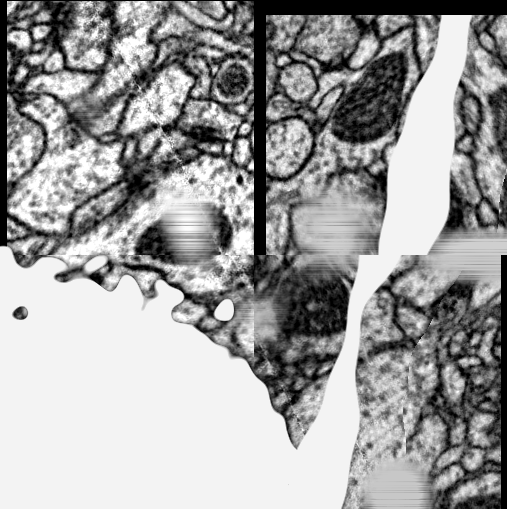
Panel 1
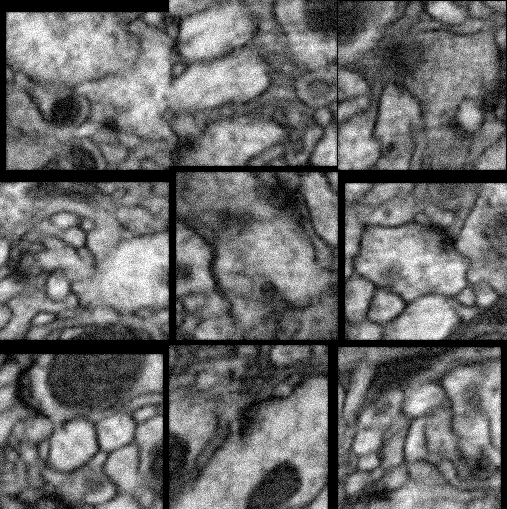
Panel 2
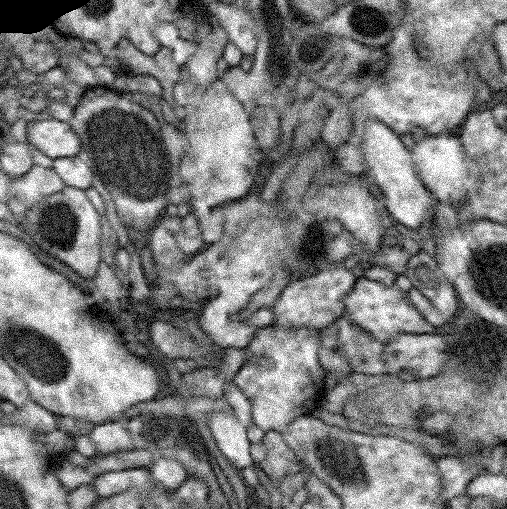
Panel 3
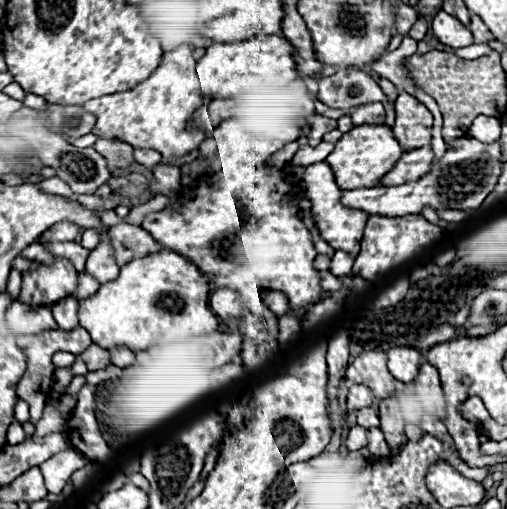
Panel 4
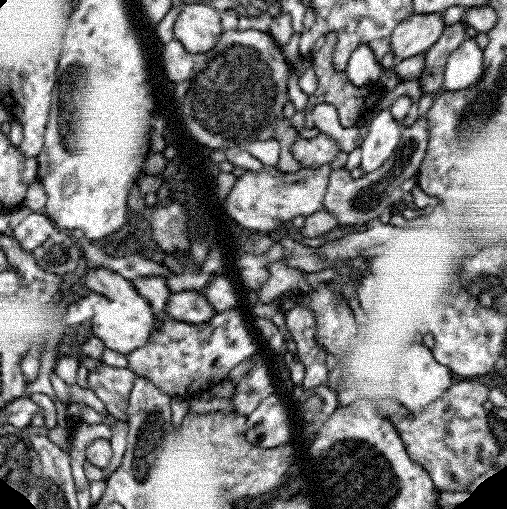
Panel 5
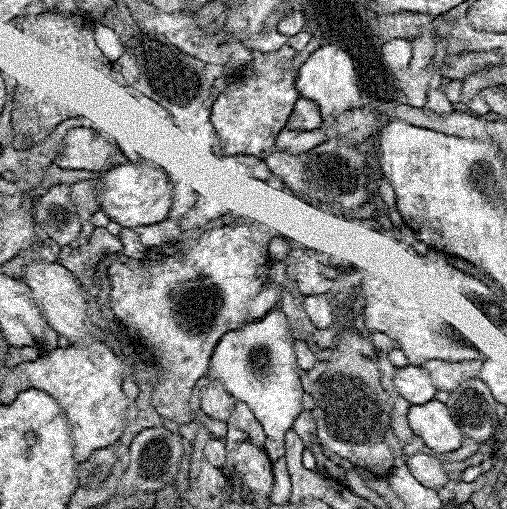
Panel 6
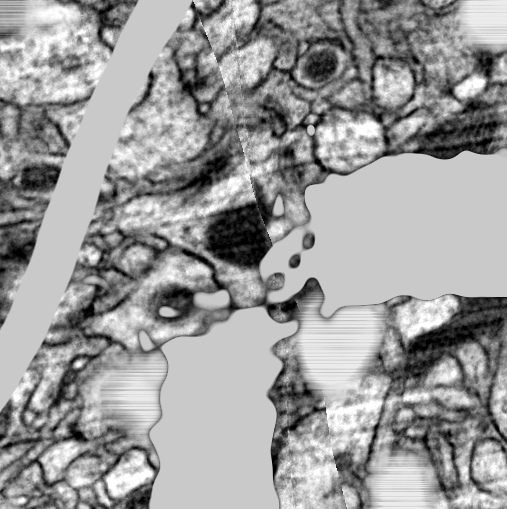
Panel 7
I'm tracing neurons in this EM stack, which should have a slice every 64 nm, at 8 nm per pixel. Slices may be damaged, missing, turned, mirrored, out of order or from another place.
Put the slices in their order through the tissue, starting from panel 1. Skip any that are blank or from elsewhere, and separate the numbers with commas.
1, 7, 6, 4, 2, 3, 5

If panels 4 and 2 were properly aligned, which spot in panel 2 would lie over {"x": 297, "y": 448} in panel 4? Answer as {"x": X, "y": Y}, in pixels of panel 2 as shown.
{"x": 292, "y": 494}

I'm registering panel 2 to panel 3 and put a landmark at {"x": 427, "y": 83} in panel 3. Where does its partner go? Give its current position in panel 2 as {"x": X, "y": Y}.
{"x": 131, "y": 69}

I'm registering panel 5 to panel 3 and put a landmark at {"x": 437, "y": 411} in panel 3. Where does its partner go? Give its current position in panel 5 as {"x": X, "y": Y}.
{"x": 229, "y": 483}

